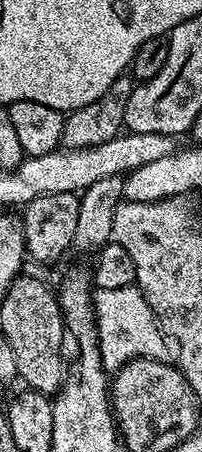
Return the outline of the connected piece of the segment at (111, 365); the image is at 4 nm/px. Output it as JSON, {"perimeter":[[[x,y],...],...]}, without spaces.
{"perimeter":[[[138,287],[94,292],[94,321],[98,327],[98,349],[107,373],[117,373],[130,360],[166,360],[167,337],[158,326],[154,312]]]}

